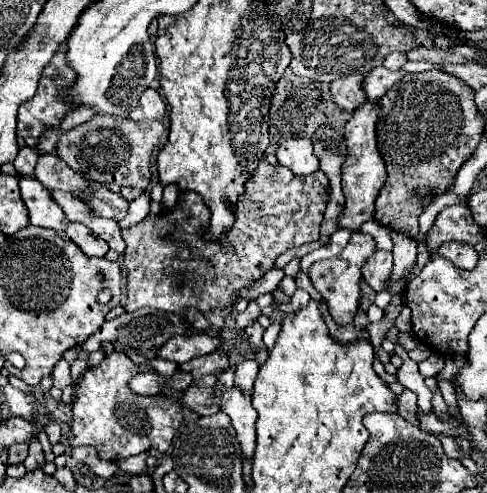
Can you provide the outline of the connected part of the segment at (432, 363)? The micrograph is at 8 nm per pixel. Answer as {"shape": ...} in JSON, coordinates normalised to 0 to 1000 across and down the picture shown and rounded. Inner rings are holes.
{"shape":[[[883,718],[883,726],[875,726],[875,730],[862,738],[862,759],[867,759],[871,767],[887,767],[887,763],[895,763],[908,746],[912,746],[912,726],[899,722],[899,718]]]}

